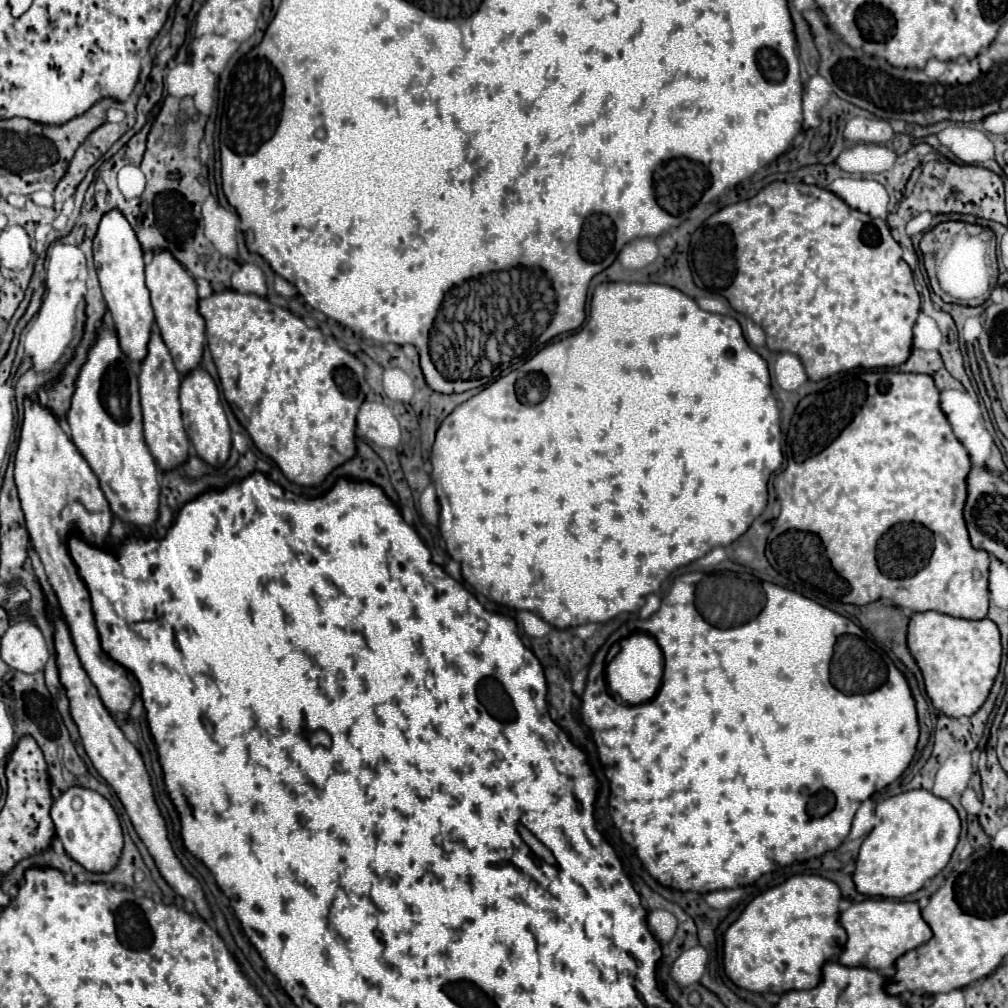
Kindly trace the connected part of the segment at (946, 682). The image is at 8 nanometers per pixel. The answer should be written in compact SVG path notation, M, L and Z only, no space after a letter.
M938 611L914 613L908 625L908 647L922 669L926 693L938 711L948 717L970 717L984 705L1002 659L1000 631L994 621L956 619Z

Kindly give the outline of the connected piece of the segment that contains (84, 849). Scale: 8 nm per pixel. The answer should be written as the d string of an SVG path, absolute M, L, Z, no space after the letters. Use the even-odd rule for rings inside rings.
M84 787L68 789L66 793L62 793L60 799L54 801L52 821L56 825L56 837L64 843L66 853L76 863L80 863L86 871L108 873L116 867L116 863L122 855L124 835L122 835L122 827L120 827L116 811L112 809L112 805L100 793L96 793L92 789L84 789ZM74 797L80 797L84 801L84 807L80 811L72 809Z

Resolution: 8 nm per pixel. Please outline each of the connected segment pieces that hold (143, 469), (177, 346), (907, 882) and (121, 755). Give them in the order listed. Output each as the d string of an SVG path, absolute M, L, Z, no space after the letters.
M100 327L98 341L90 349L88 361L78 375L68 423L72 429L72 441L98 477L112 513L124 523L150 527L158 519L160 485L156 461L142 435L138 371L140 365L122 353L116 333Z
M158 253L152 263L146 265L146 287L150 291L152 309L156 315L156 325L160 329L162 341L174 357L178 373L188 375L202 361L204 351L204 319L198 313L198 295L194 277L170 255Z
M926 789L884 799L876 807L876 819L878 823L860 847L852 875L856 889L870 897L902 899L920 891L928 879L946 867L960 837L960 817L956 809Z
M48 605L48 613L50 613L50 619L56 627L56 633L54 633L54 645L56 645L56 653L58 653L58 669L60 669L60 681L68 693L68 699L70 699L70 713L72 713L72 719L76 721L78 729L80 729L80 737L82 737L82 743L86 747L86 753L92 761L92 765L96 767L96 771L112 785L112 789L116 791L118 799L122 801L138 837L142 839L142 843L148 847L148 853L152 855L160 875L164 877L164 881L178 893L182 895L184 899L190 899L196 907L196 913L208 921L212 917L210 909L208 909L208 901L204 897L204 891L200 887L200 883L182 867L182 863L178 861L174 849L172 849L172 843L168 841L168 829L166 829L166 819L162 817L158 805L156 805L156 799L154 799L154 789L152 789L152 781L150 781L150 775L144 767L144 761L140 757L140 753L136 751L136 747L124 737L122 729L116 725L116 721L112 719L112 715L108 713L108 709L104 707L104 703L100 701L98 697L98 691L96 687L92 685L92 681L88 679L86 671L82 669L80 665L80 659L76 657L76 649L74 649L74 643L70 639L70 631L66 629L66 623L64 619L60 619L54 609Z

